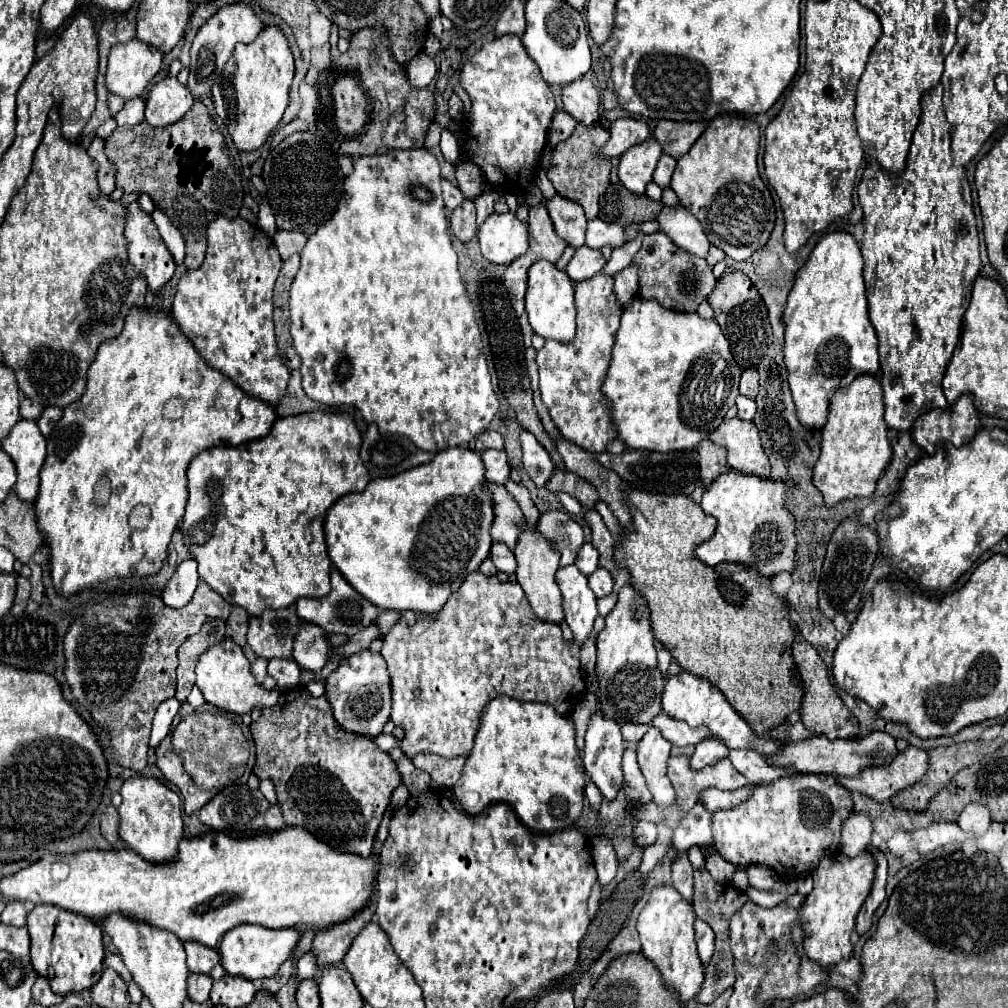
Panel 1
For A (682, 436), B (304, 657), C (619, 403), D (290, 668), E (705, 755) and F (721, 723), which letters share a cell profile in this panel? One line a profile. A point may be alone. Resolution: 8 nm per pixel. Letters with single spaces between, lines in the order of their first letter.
A C
B
D
E
F

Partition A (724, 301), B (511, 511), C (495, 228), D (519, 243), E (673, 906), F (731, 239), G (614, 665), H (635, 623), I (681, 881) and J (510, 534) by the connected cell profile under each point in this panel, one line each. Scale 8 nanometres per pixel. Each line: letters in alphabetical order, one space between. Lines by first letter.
A
B J
C D
E
F
G H
I

